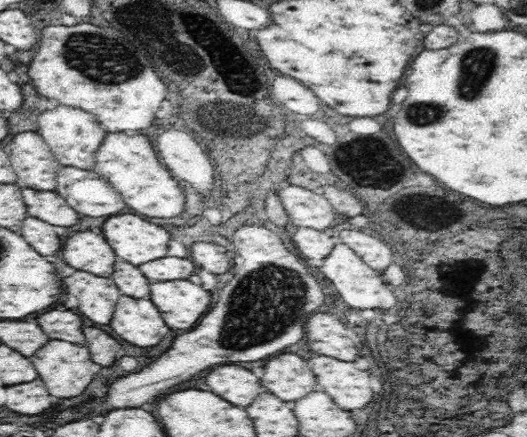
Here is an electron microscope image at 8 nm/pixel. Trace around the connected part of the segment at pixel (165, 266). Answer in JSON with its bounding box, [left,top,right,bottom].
[139,257,199,281]

